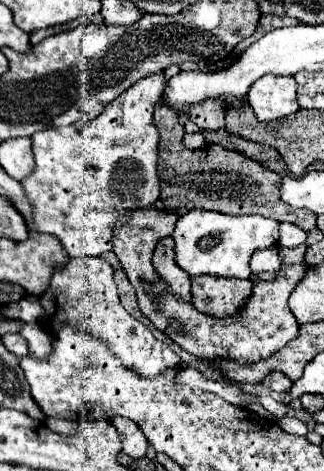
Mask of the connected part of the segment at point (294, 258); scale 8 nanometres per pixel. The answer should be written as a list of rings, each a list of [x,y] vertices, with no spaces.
[[[306,244],[300,245],[296,249],[279,247],[279,256],[283,260],[283,264],[302,264],[304,263],[306,249]]]

